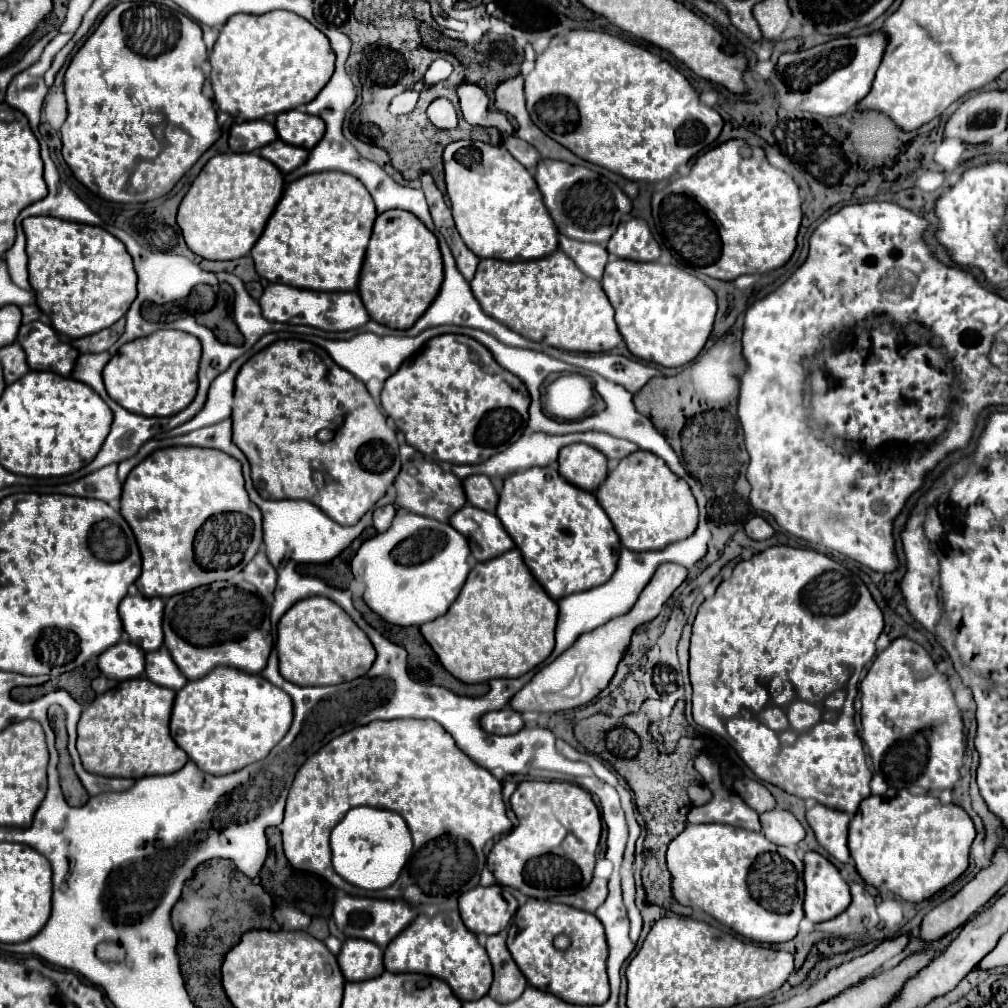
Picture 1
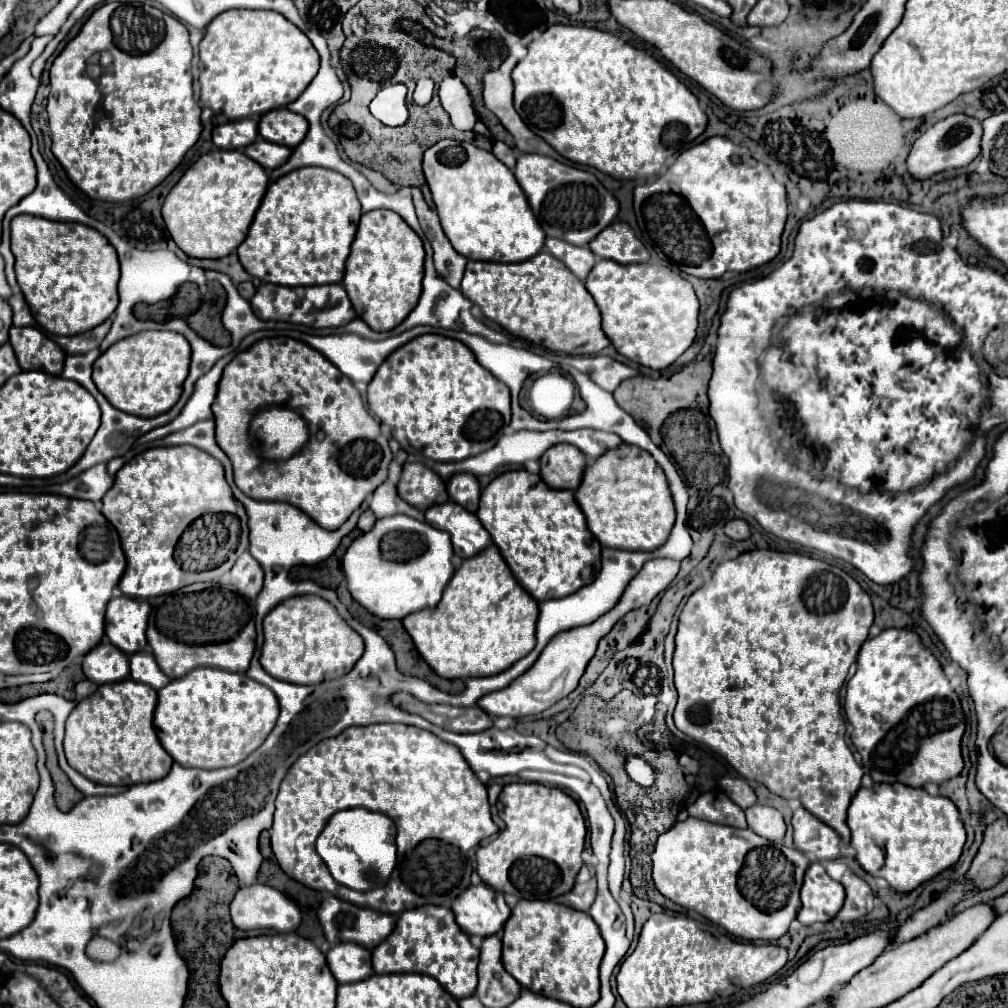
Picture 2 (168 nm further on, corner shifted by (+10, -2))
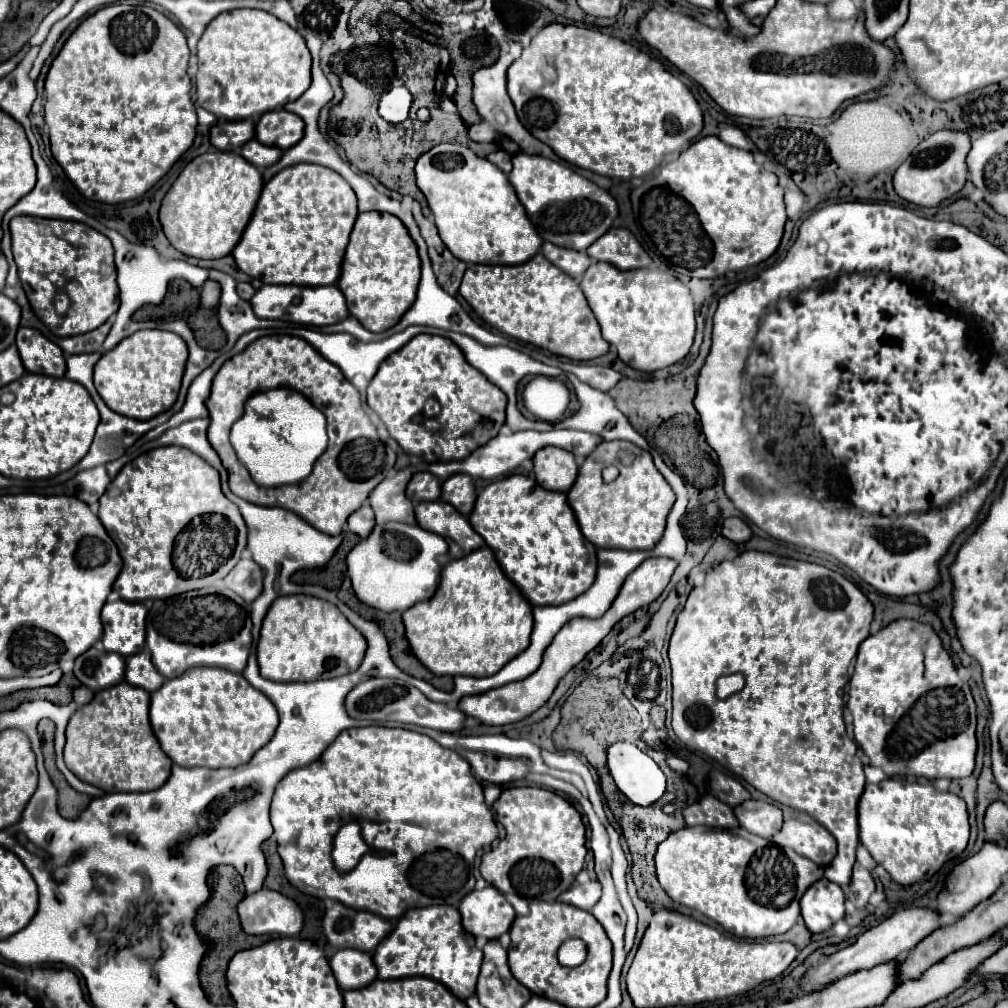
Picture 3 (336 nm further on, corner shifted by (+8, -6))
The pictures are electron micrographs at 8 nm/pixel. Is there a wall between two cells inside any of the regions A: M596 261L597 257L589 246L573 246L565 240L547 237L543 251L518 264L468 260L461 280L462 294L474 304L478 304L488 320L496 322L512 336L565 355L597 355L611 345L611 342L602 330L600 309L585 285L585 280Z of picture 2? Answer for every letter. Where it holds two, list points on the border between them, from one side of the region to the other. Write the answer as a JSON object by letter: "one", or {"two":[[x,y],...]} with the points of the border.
{"A":{"two":[[544,250],[551,253],[576,277],[584,281]]}}

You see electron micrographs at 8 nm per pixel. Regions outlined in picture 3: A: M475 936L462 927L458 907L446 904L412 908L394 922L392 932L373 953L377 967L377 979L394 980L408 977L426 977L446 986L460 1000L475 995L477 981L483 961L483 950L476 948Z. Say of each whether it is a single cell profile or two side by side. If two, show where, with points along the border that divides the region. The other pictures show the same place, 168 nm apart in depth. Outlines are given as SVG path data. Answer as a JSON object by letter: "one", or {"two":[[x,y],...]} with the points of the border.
{"A":"one"}

